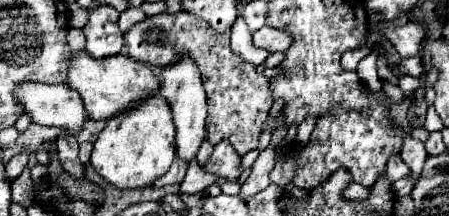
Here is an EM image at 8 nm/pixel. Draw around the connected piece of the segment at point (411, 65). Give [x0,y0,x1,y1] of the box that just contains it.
[393,56,424,78]

